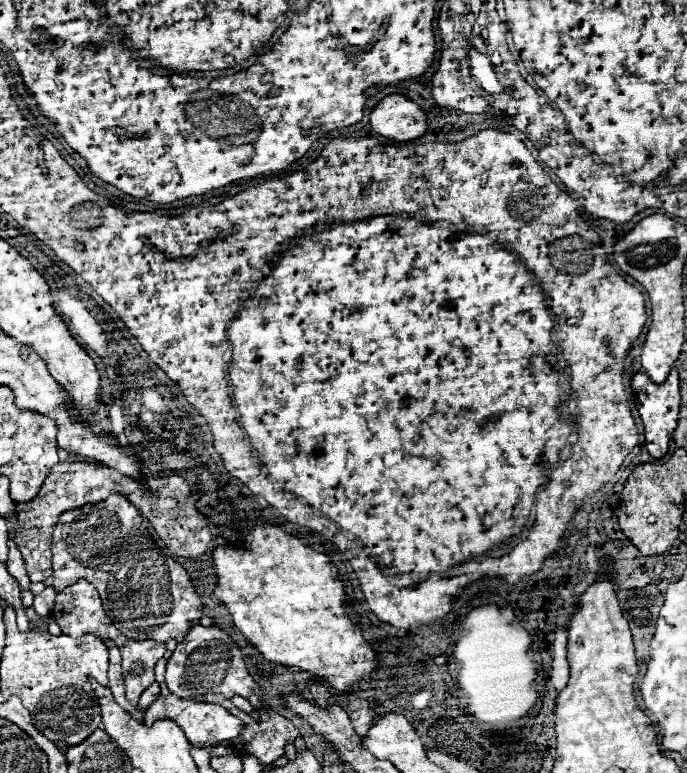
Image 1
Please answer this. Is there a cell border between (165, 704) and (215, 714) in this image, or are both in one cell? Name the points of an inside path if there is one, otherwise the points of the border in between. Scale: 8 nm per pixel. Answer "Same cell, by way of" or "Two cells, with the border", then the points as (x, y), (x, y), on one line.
Same cell, by way of (193, 707), (212, 711)

